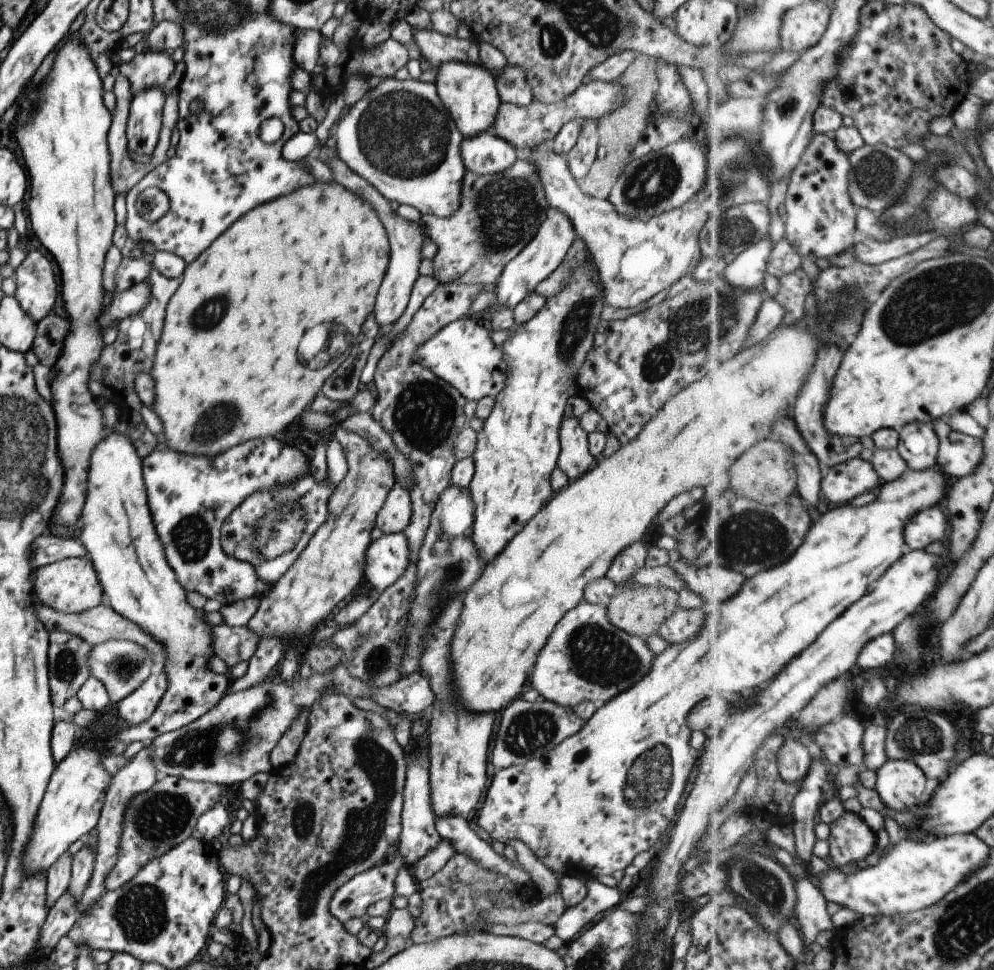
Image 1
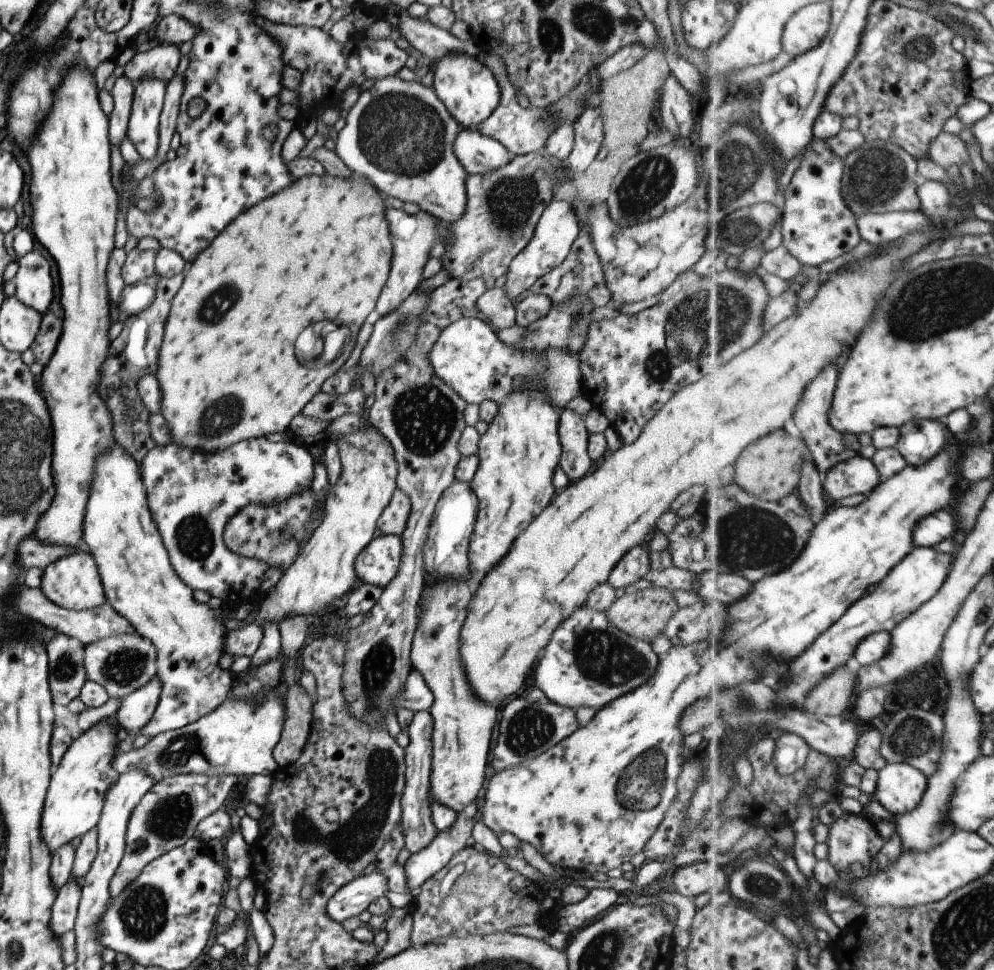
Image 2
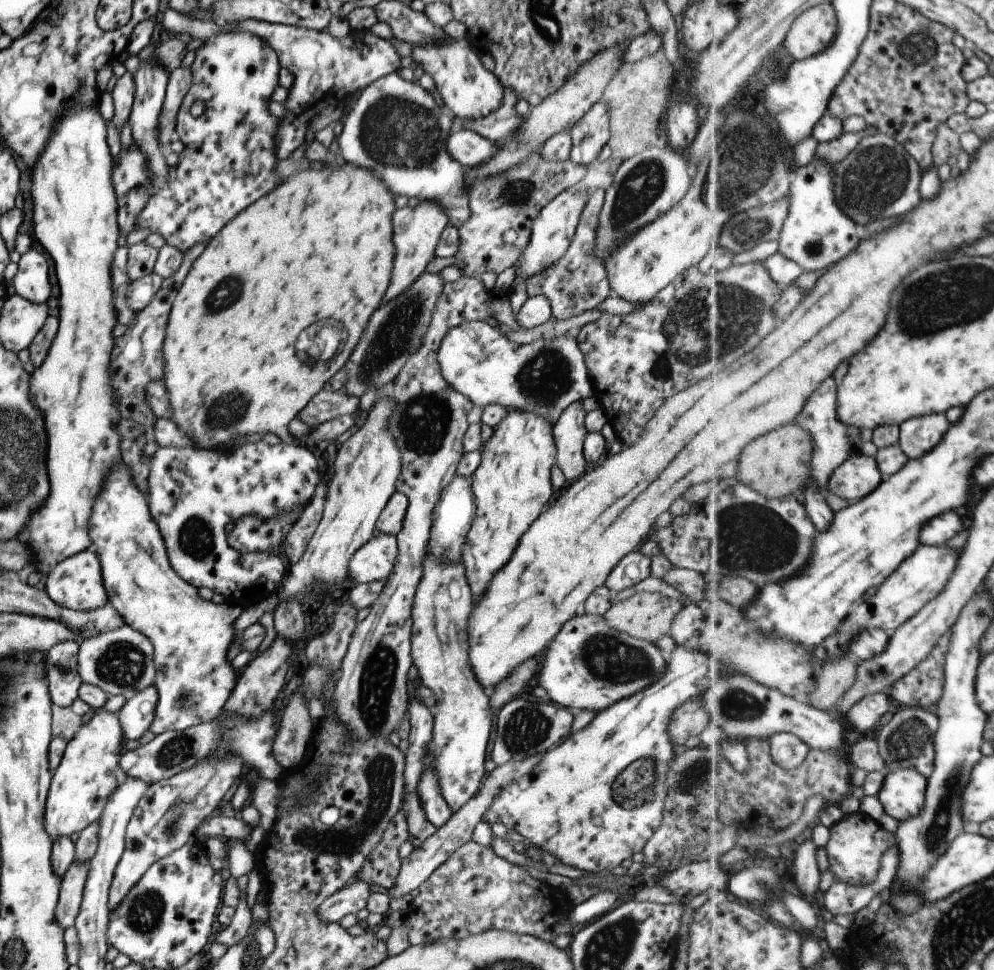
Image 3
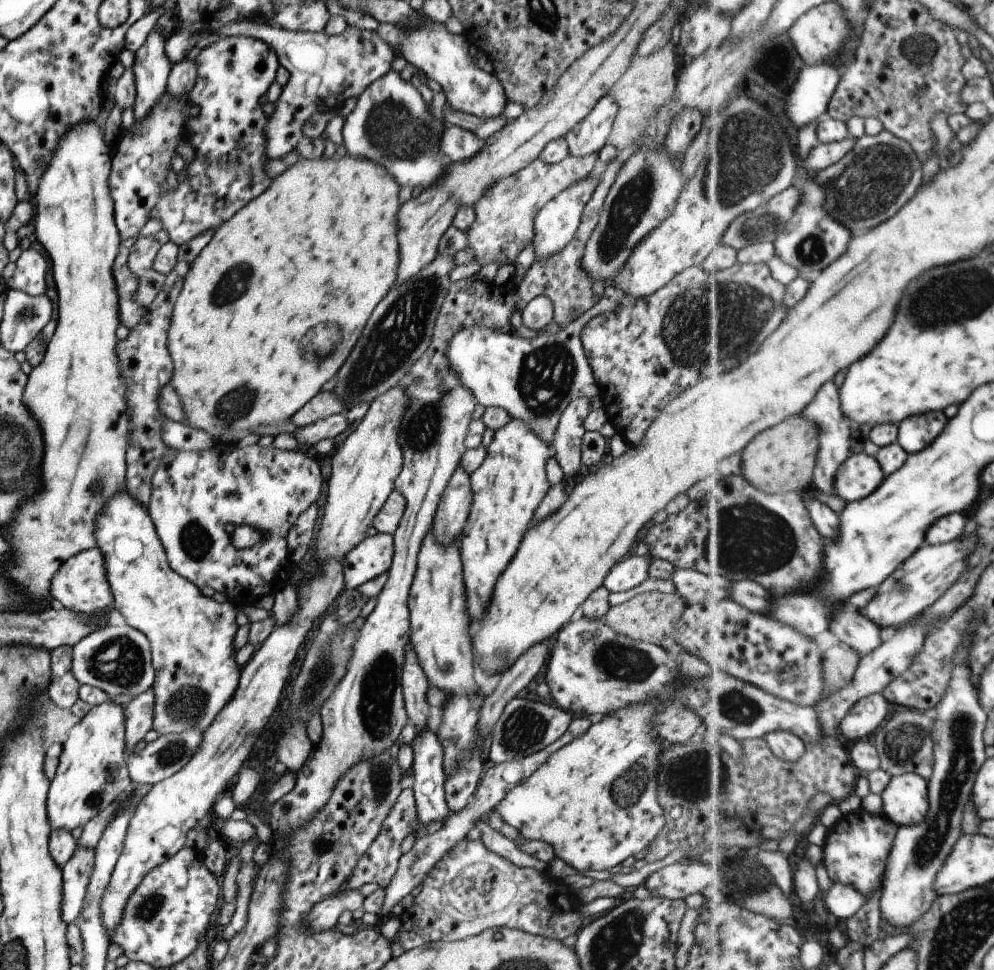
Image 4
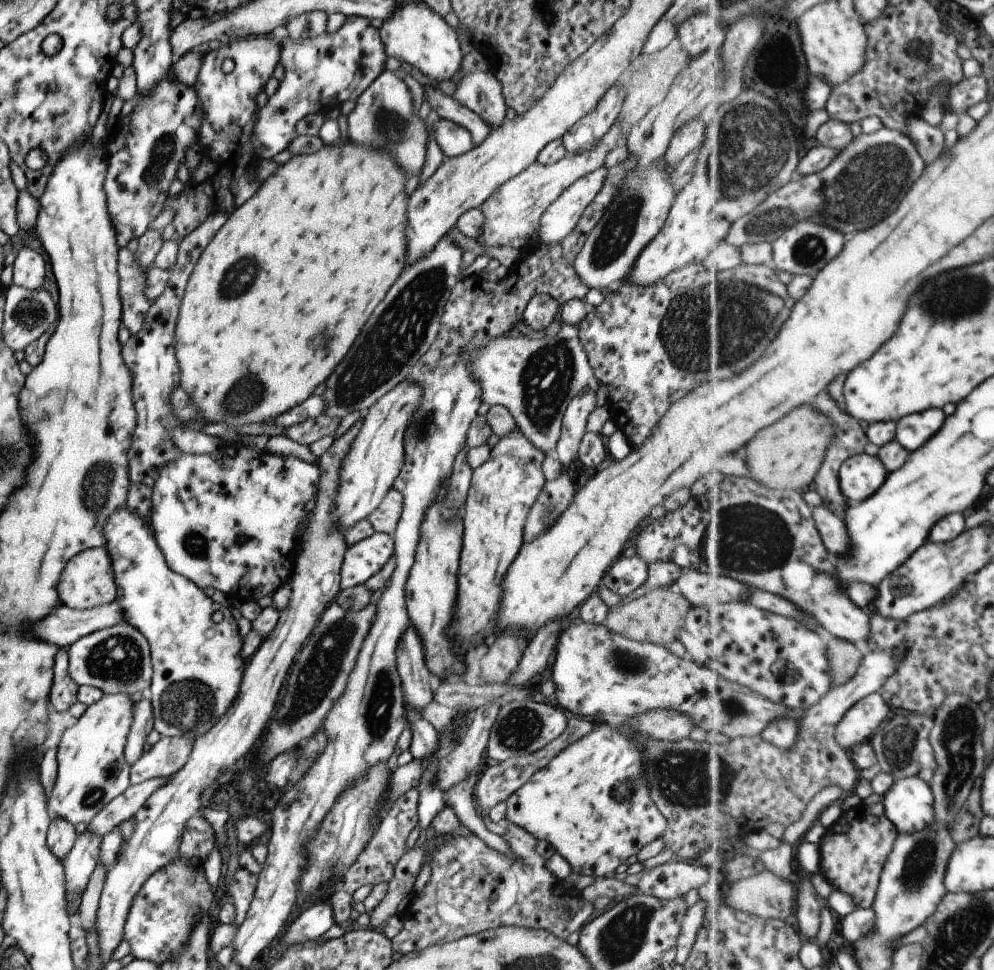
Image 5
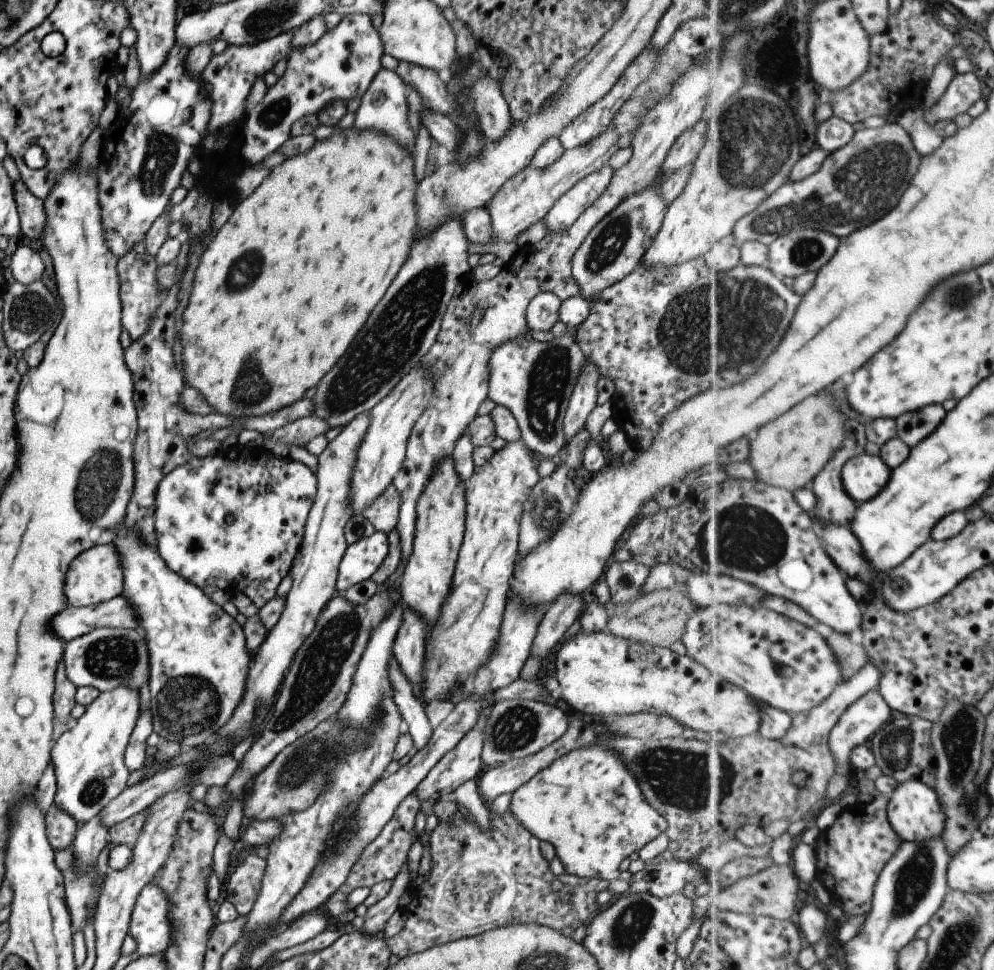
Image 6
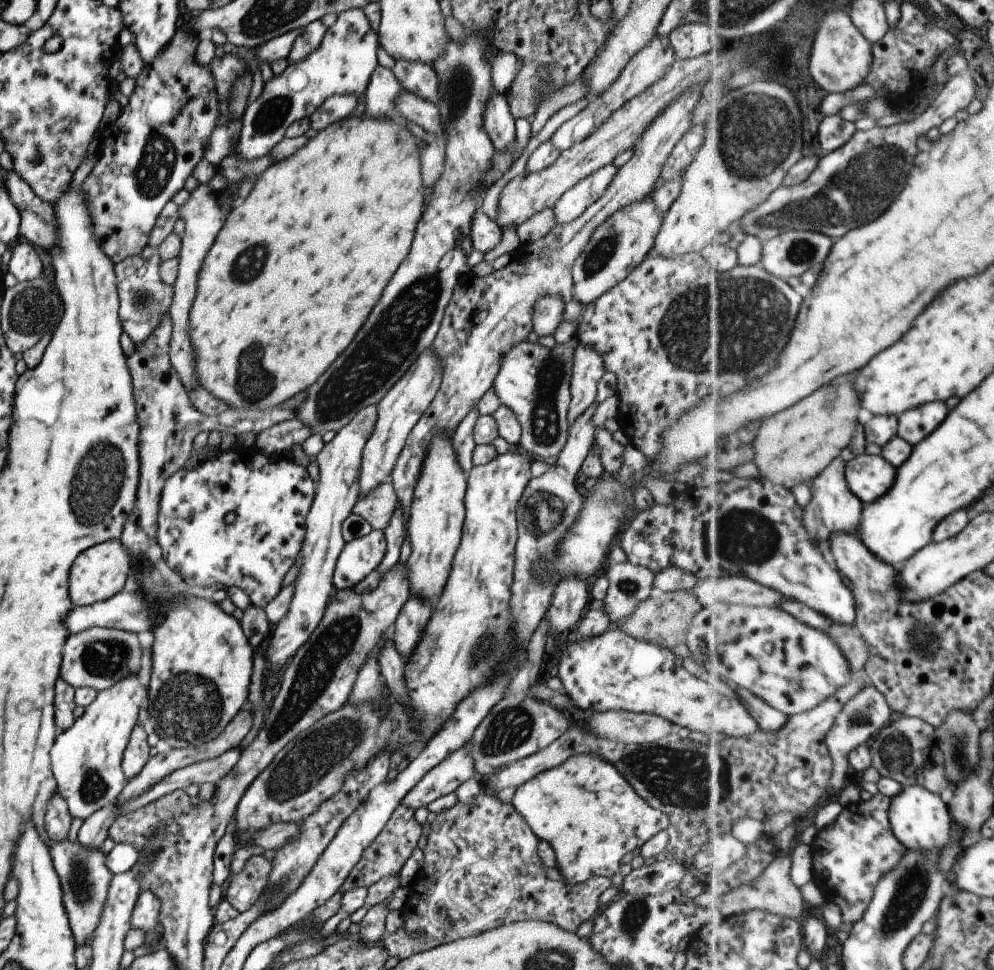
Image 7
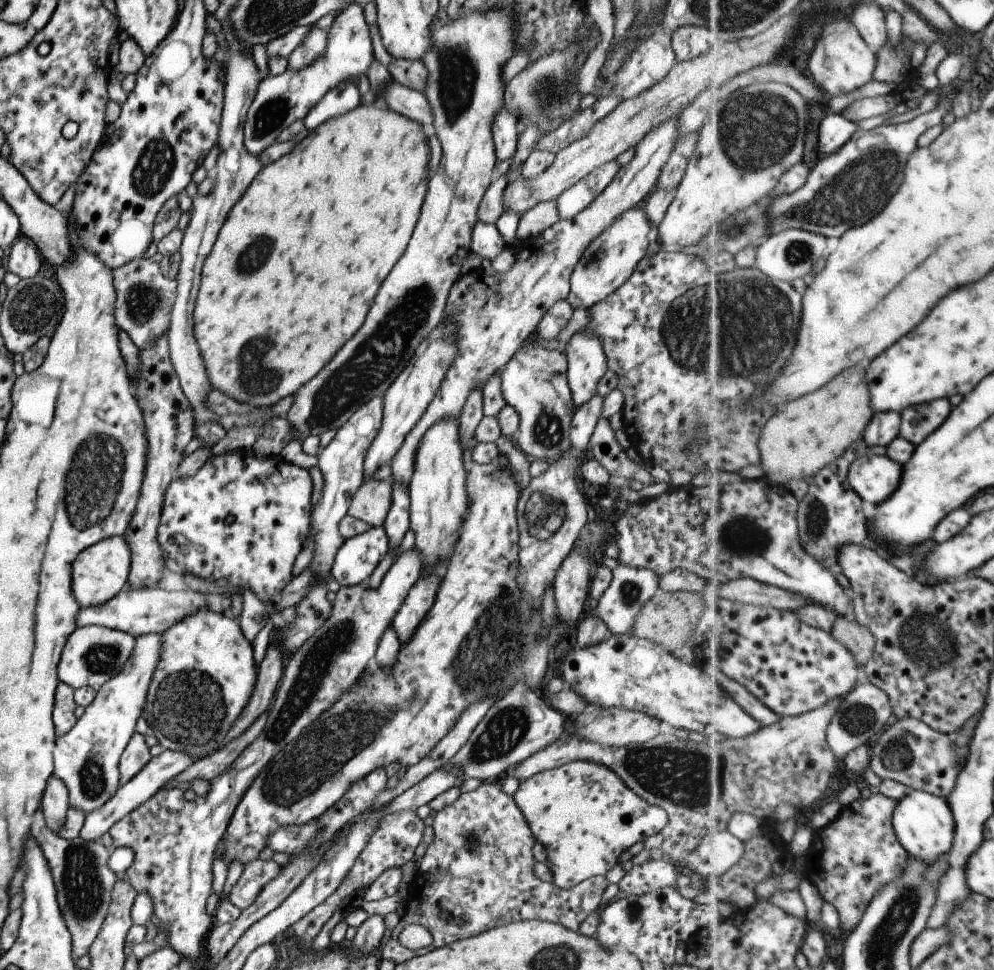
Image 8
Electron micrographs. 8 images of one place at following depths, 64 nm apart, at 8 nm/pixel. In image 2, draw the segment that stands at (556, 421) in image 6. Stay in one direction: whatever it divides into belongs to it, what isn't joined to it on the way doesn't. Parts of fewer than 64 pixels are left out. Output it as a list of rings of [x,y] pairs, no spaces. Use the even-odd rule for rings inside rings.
[[[480,317],[462,318],[444,328],[433,343],[428,359],[434,373],[467,404],[500,403],[516,389],[544,392],[553,407],[563,410],[571,398],[582,394],[577,353],[563,347],[547,347],[538,353],[507,346]]]

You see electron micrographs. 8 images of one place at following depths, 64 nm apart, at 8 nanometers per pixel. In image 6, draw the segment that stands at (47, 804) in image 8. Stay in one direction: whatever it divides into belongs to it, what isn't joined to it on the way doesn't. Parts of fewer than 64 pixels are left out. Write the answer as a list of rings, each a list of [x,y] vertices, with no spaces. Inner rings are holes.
[[[51,805],[45,813],[45,837],[53,852],[65,850],[73,842],[76,827],[71,816],[59,806]]]

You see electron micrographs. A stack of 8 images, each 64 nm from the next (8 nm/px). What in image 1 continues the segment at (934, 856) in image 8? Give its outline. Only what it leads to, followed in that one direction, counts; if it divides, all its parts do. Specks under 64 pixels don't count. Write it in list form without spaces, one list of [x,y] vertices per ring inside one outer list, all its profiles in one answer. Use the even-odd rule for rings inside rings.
[[[889,760],[878,770],[876,791],[883,802],[894,811],[915,809],[925,798],[928,775],[915,761]]]

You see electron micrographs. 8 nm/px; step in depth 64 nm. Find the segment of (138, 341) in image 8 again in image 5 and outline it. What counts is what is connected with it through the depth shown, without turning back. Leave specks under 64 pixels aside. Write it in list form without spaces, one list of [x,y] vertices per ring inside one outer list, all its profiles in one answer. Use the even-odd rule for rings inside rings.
[[[121,248],[116,259],[116,272],[120,299],[120,322],[130,334],[136,334],[141,330],[145,312],[150,306],[149,300],[143,296],[145,270],[137,266],[133,252],[129,252],[127,248]]]

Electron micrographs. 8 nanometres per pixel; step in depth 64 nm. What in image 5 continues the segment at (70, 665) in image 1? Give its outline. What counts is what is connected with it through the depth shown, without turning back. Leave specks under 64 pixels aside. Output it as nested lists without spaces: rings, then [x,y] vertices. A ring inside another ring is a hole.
[[[58,649],[53,656],[52,682],[49,688],[48,700],[57,712],[68,711],[77,701],[77,684],[71,681],[67,674],[67,650]]]

